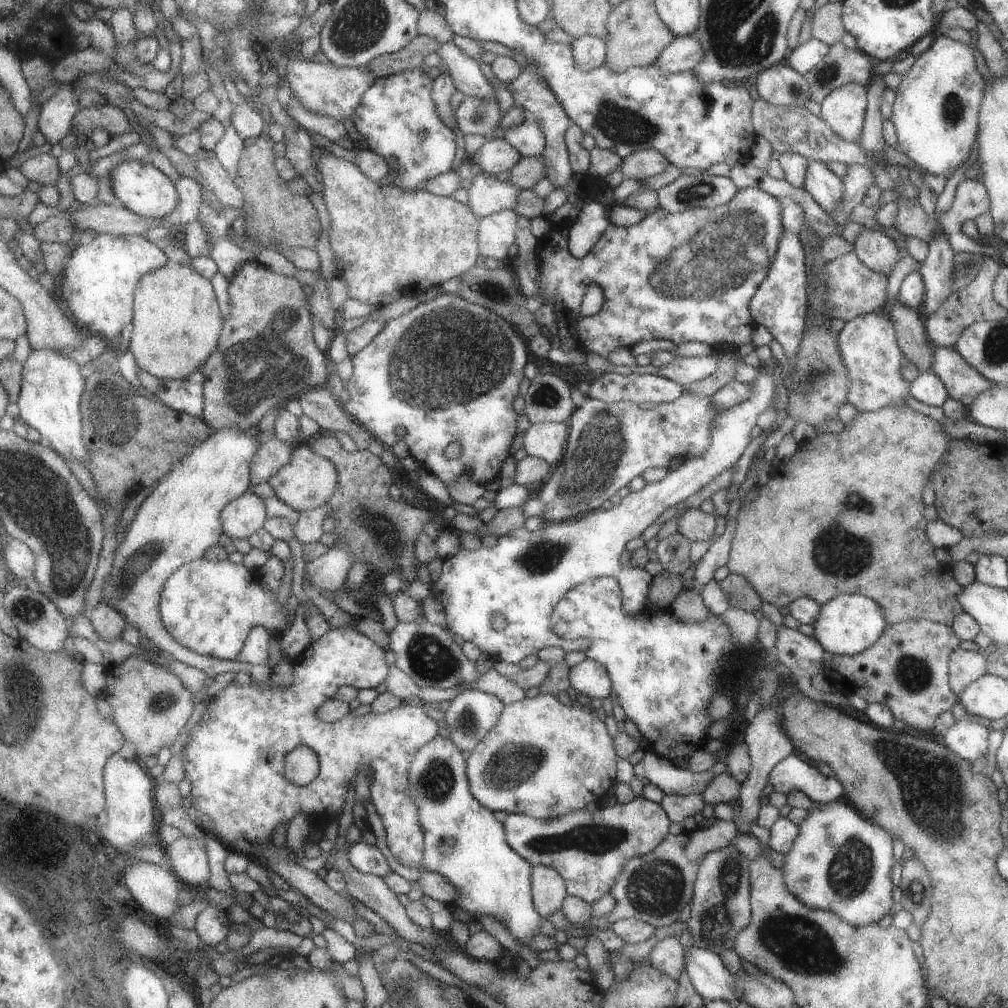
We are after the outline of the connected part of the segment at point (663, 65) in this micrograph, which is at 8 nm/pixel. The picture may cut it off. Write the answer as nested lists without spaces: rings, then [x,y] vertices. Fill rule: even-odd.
[[[697,35],[677,37],[661,54],[655,64],[661,70],[679,73],[693,71],[701,62],[704,50]]]

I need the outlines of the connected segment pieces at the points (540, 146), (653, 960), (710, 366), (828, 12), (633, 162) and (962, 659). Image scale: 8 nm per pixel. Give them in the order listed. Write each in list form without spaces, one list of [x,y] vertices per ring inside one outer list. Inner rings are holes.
[[[529,111],[526,112],[526,121],[523,121],[522,125],[505,129],[502,134],[524,157],[541,157],[545,152],[546,134]]]
[[[671,935],[661,939],[647,956],[647,962],[671,978],[677,979],[683,974],[686,957],[685,946],[681,938]]]
[[[717,354],[705,357],[676,356],[667,366],[659,367],[659,376],[674,380],[684,386],[702,381],[719,369]]]
[[[827,1],[816,9],[811,19],[811,39],[830,46],[839,41],[844,33],[840,19],[840,3]]]
[[[656,148],[641,149],[630,157],[624,158],[622,164],[623,178],[631,180],[645,180],[651,176],[660,175],[670,168],[672,163],[660,150]]]
[[[957,647],[950,652],[946,675],[949,688],[956,696],[960,690],[986,673],[987,659],[977,651],[969,651]]]

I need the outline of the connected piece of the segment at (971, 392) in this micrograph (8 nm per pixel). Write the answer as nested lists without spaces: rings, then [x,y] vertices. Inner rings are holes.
[[[933,347],[929,372],[941,379],[949,398],[966,407],[981,391],[992,385],[951,347]]]

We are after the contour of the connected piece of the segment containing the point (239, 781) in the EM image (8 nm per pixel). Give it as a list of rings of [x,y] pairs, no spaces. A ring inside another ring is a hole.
[[[335,627],[334,629],[328,630],[320,639],[317,639],[313,644],[298,658],[293,662],[294,666],[294,675],[293,682],[288,688],[277,688],[271,685],[271,681],[266,681],[264,683],[259,683],[255,686],[255,683],[249,684],[236,684],[229,683],[225,686],[224,689],[221,689],[215,696],[210,699],[210,709],[205,717],[200,723],[198,719],[194,719],[191,725],[187,728],[188,732],[188,741],[184,746],[184,769],[186,772],[186,777],[190,780],[192,784],[191,789],[191,803],[196,808],[199,815],[201,815],[201,823],[205,824],[210,834],[217,836],[223,843],[227,844],[230,849],[234,849],[236,845],[240,845],[241,841],[269,841],[271,840],[271,834],[277,830],[277,826],[284,825],[285,829],[288,826],[288,822],[291,822],[297,814],[305,814],[307,819],[314,818],[315,824],[317,822],[321,825],[319,830],[321,834],[324,834],[324,830],[327,828],[328,821],[330,818],[333,818],[334,815],[340,815],[345,802],[347,802],[347,794],[349,790],[354,790],[357,786],[357,776],[359,776],[359,770],[365,769],[366,767],[371,768],[375,772],[376,785],[375,790],[372,793],[372,799],[376,806],[379,816],[381,816],[381,821],[383,826],[385,826],[385,836],[386,840],[389,842],[390,851],[395,857],[399,857],[400,861],[403,861],[403,864],[406,864],[410,867],[420,866],[424,858],[424,830],[420,825],[419,820],[419,811],[416,802],[412,799],[410,795],[410,778],[408,774],[410,773],[410,766],[412,765],[415,755],[429,743],[430,740],[433,740],[437,734],[439,734],[439,726],[437,726],[437,721],[433,720],[429,714],[427,714],[427,708],[425,706],[410,706],[403,703],[397,708],[390,710],[386,713],[377,714],[373,711],[368,713],[356,716],[349,713],[347,716],[344,716],[341,720],[325,723],[321,720],[317,720],[316,710],[327,700],[336,695],[342,686],[353,685],[359,690],[361,689],[374,689],[381,684],[385,683],[386,678],[388,677],[389,664],[387,664],[387,654],[385,653],[386,649],[382,646],[379,646],[374,640],[371,640],[366,634],[359,632],[359,629],[355,627]],[[299,745],[310,746],[315,752],[317,752],[318,757],[320,758],[320,771],[319,774],[306,785],[296,785],[287,780],[287,777],[284,775],[285,768],[285,757],[295,750]]]

